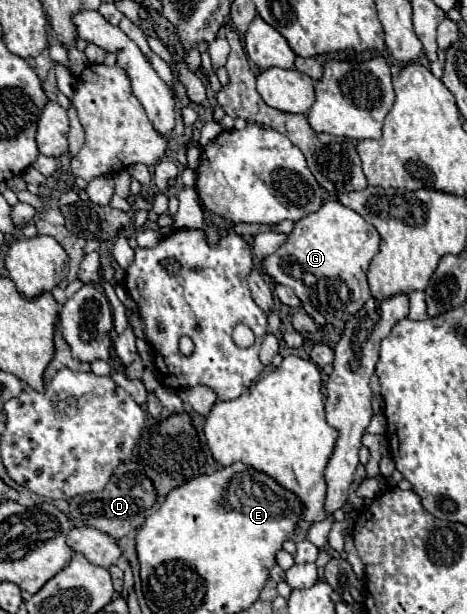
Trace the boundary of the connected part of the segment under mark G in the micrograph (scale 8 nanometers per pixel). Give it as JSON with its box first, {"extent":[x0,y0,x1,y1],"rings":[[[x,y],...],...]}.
{"extent":[263,201,379,333],"rings":[[[325,201],[319,211],[295,223],[289,239],[263,261],[273,281],[287,285],[305,303],[313,305],[339,333],[347,319],[371,297],[367,269],[379,251],[377,229],[339,201]]]}

